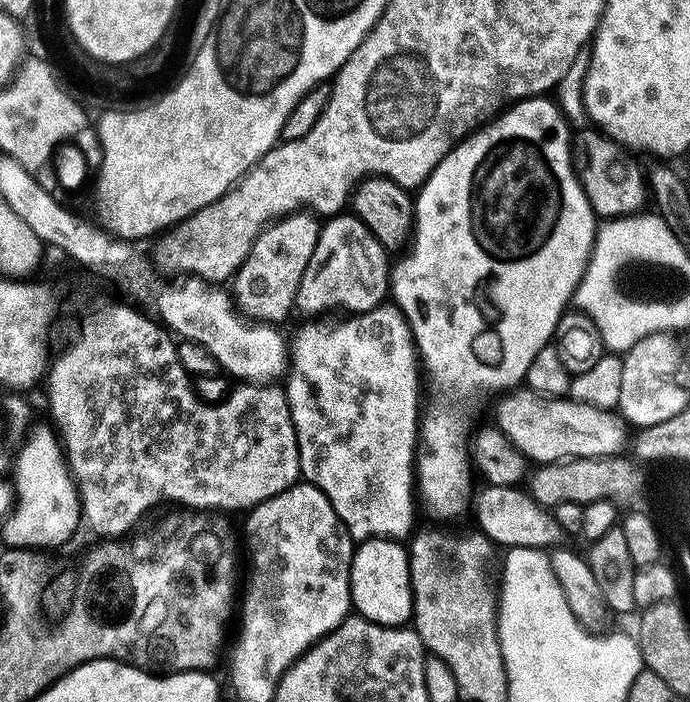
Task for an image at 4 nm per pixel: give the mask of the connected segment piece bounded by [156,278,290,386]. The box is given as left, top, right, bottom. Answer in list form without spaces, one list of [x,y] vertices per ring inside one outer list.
[[[178,278],[168,285],[156,298],[156,308],[160,311],[159,319],[181,341],[189,340],[195,344],[200,344],[219,362],[221,369],[233,381],[245,384],[259,384],[261,386],[272,386],[283,381],[290,372],[290,344],[280,333],[279,327],[262,324],[255,320],[249,320],[239,308],[236,307],[235,299],[231,295],[224,293],[223,287],[208,284],[204,280],[195,278]]]

